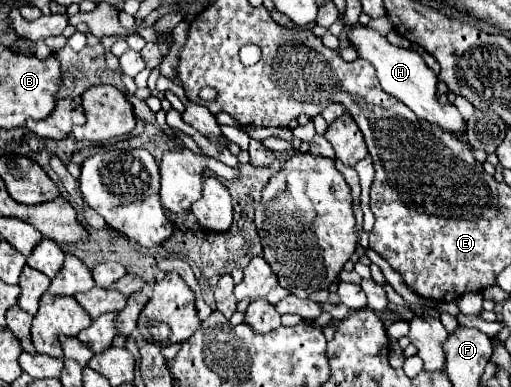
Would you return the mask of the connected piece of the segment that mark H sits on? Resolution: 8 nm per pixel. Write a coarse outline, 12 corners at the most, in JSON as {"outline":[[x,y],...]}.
{"outline":[[360,23],[348,33],[386,93],[458,137],[468,123],[438,99],[438,75],[412,49]]}

